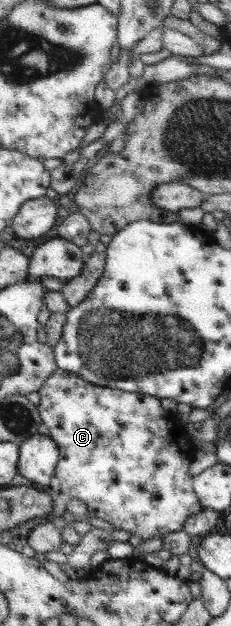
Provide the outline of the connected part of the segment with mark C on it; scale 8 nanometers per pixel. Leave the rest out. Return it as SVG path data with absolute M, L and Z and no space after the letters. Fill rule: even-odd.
M61 368L47 380L40 394L38 407L44 424L62 450L56 482L68 499L79 498L88 505L89 516L102 518L145 541L185 530L186 518L203 509L198 495L193 492L193 476L187 474L195 450L191 442L182 437L185 425L177 420L175 412L163 410L157 397L97 386Z

